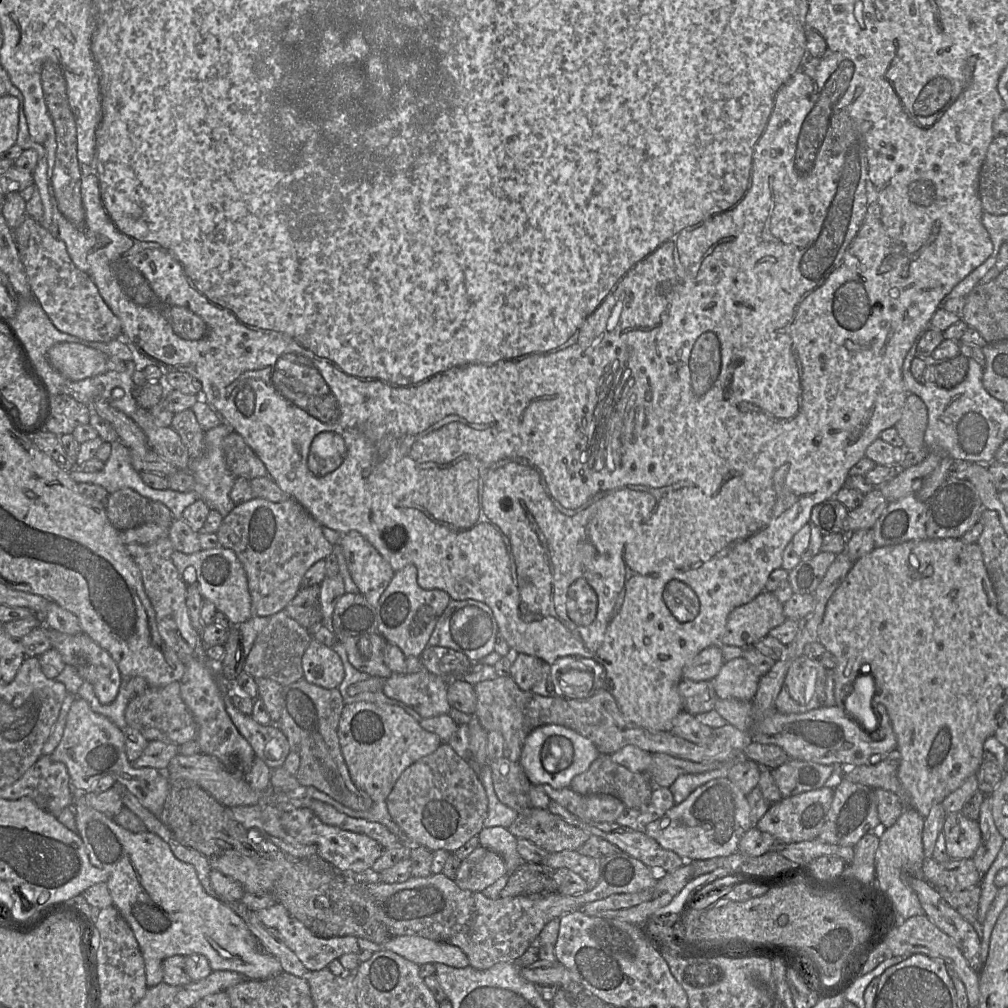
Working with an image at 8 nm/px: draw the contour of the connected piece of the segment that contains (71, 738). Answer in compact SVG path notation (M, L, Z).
M74 699L63 736L51 758L65 764L75 792L89 792L102 777L111 776L136 796L153 815L160 818L170 790L170 780L165 771L151 767L133 767L126 755L123 731L107 717L95 713L85 699Z

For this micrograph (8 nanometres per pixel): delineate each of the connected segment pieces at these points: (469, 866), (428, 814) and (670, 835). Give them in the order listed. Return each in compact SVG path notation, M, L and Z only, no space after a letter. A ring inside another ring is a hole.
M480 845L461 861L454 881L463 890L482 892L507 874L503 858Z
M441 745L431 754L407 767L397 779L385 800L388 812L403 832L417 844L434 852L439 849L454 853L485 827L488 800L483 784L468 760L462 759L449 746Z
M722 777L696 788L683 802L646 825L644 831L664 849L692 862L737 852L741 838L753 826L746 795L727 777Z

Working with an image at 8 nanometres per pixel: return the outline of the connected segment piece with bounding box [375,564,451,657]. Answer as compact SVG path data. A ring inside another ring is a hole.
M408 564L394 573L375 607L378 633L383 636L387 643L398 646L405 655L420 657L428 646L429 638L438 618L450 600L449 594L444 590L421 588L417 582L416 566Z

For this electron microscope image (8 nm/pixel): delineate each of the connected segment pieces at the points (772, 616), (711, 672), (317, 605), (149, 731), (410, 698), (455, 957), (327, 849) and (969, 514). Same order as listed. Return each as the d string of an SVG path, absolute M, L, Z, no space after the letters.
M765 590L752 601L730 612L719 643L748 648L785 619L783 604L772 592Z
M713 644L698 653L682 671L682 678L692 681L712 680L724 664L720 644Z
M320 586L300 588L284 610L289 617L307 629L313 637L313 632L322 624Z
M180 682L163 687L148 687L143 693L131 699L125 710L127 726L138 730L147 741L162 741L178 746L195 740L197 723L180 693Z
M426 669L416 673L392 673L385 679L382 692L387 697L398 700L423 719L448 714L451 706L447 700L447 690L451 680L437 676Z
M414 935L392 936L384 949L418 964L441 963L453 968L469 966L466 954L457 946Z
M308 808L283 812L281 824L290 836L314 847L318 856L341 872L370 873L373 864L383 853L382 846L369 836L327 825Z
M947 478L928 503L926 538L961 538L980 518L983 505L975 486L966 478Z

